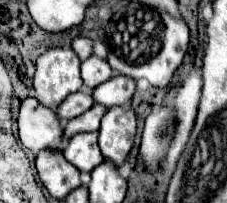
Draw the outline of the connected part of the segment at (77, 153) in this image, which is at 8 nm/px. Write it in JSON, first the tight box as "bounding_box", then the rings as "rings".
{"bounding_box":[64,132,104,172],"rings":[[[86,132],[70,138],[64,156],[82,172],[92,172],[104,160],[98,148],[98,132]]]}

